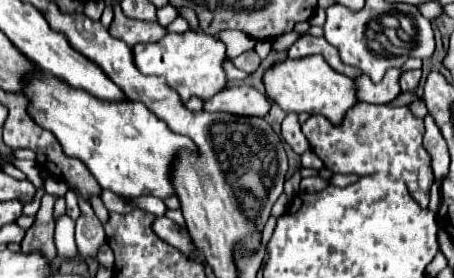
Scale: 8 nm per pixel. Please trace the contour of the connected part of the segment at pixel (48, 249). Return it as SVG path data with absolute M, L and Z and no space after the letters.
M44 195L40 201L40 209L36 213L34 225L26 231L24 239L22 239L22 251L24 253L32 253L32 251L40 251L48 261L52 261L56 257L56 247L52 241L54 235L54 195Z

